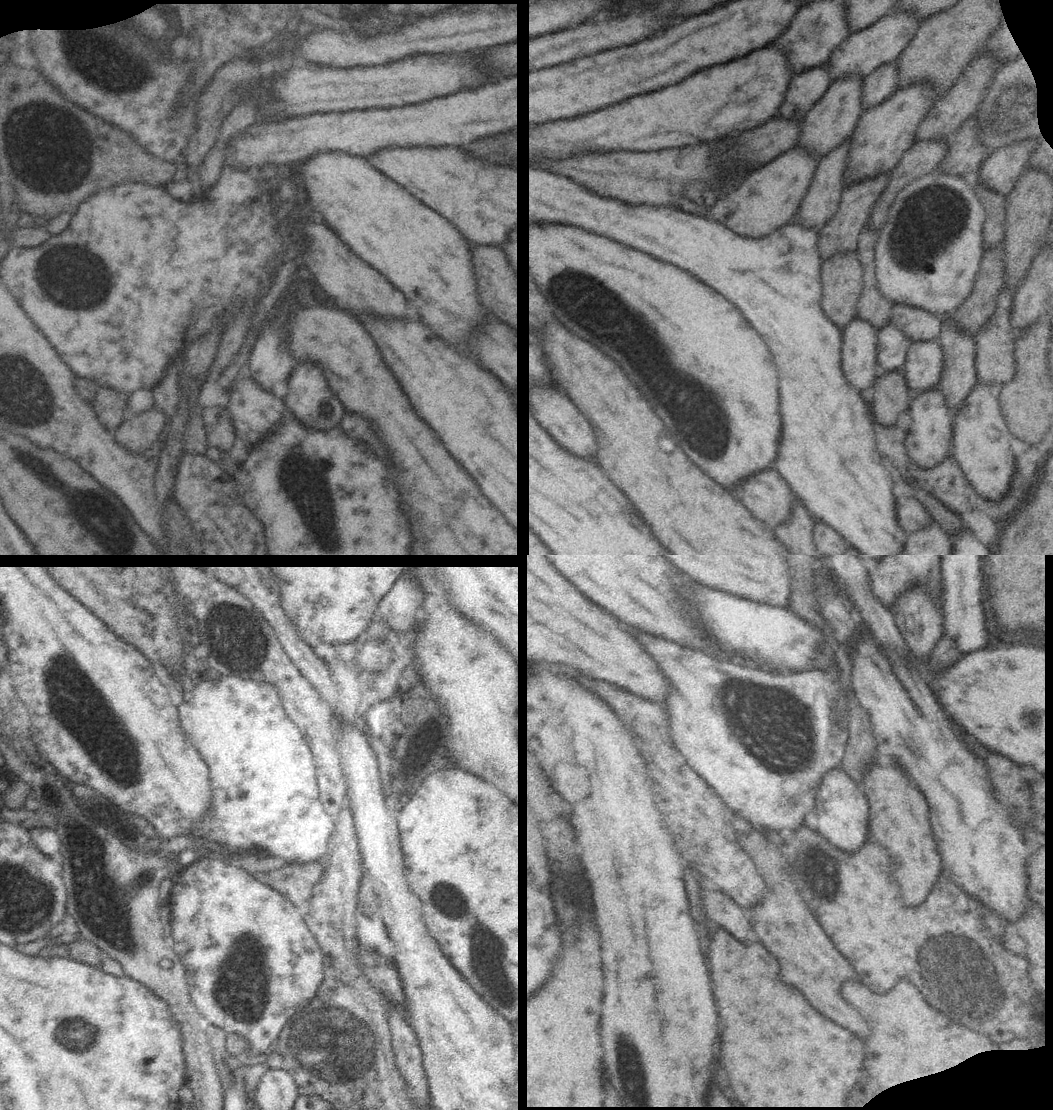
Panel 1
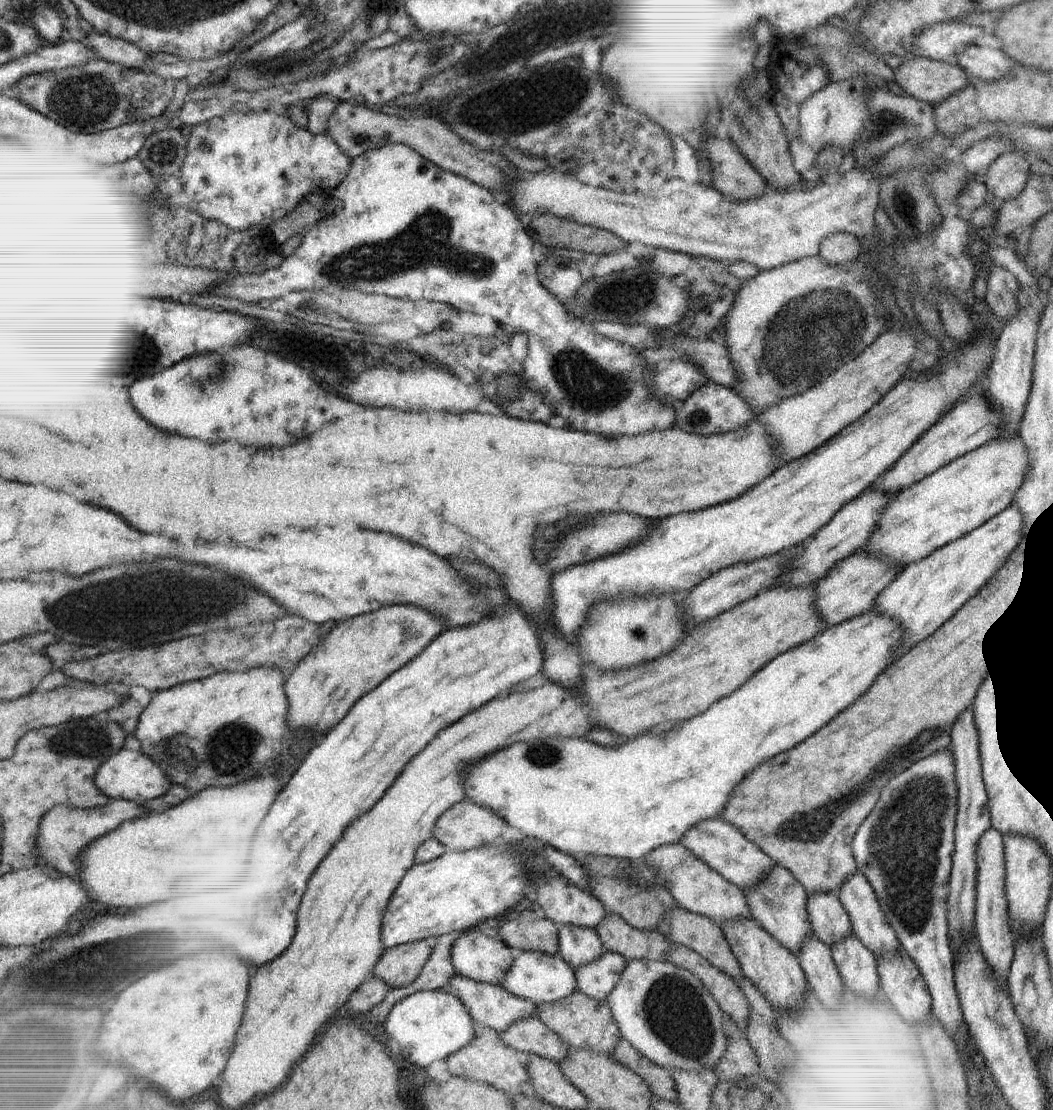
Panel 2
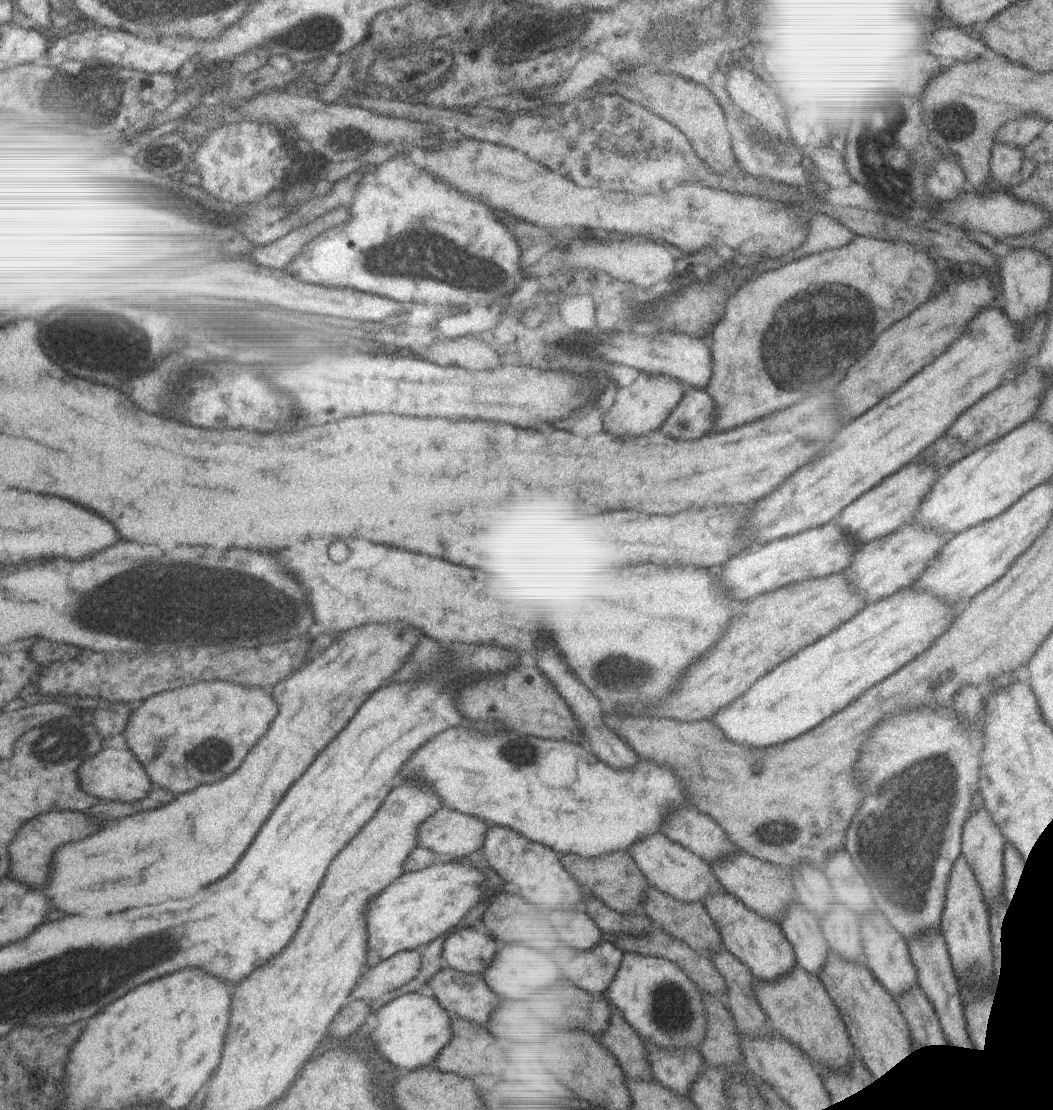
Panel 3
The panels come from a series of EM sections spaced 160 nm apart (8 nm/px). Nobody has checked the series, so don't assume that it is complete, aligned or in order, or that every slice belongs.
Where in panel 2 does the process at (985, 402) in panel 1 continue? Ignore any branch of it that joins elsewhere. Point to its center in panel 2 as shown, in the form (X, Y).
(429, 1026)

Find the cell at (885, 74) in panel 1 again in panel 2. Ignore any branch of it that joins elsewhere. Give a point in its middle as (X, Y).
(816, 959)

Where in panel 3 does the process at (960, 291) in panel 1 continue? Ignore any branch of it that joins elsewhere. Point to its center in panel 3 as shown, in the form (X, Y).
(656, 998)

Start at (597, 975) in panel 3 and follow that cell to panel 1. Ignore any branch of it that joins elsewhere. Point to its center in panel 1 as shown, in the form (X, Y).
(917, 323)

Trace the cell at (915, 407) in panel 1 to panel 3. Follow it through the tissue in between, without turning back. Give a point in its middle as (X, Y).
(470, 951)

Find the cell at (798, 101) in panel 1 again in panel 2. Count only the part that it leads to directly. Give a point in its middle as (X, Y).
(829, 920)

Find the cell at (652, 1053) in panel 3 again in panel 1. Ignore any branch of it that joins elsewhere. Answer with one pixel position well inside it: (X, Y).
(999, 171)

